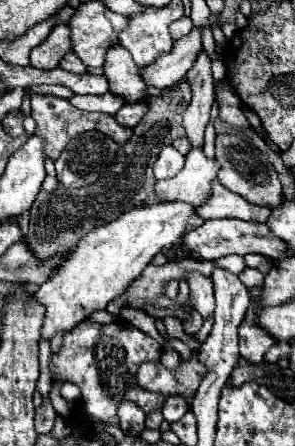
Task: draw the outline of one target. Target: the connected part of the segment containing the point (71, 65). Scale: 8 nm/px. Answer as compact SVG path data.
M72 51L67 53L61 59L59 67L75 74L82 74L87 72L87 67L83 65L82 61Z

